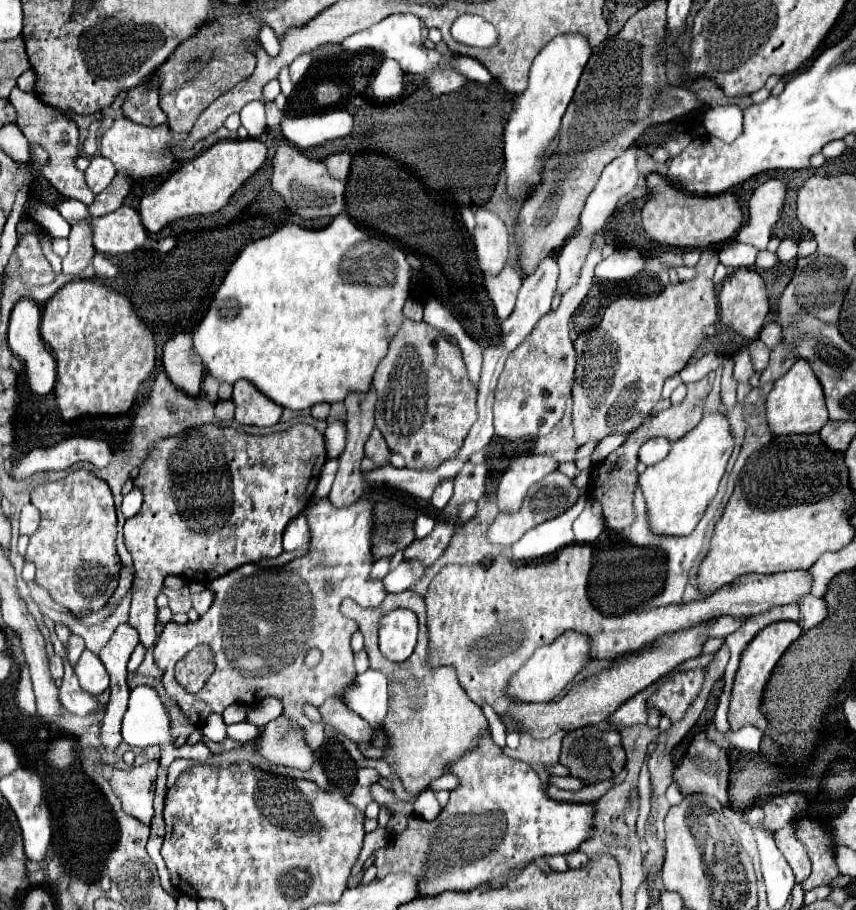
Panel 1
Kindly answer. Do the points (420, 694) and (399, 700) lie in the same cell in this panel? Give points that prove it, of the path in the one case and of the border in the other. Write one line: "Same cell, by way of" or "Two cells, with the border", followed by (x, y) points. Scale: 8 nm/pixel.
Same cell, by way of (409, 702)

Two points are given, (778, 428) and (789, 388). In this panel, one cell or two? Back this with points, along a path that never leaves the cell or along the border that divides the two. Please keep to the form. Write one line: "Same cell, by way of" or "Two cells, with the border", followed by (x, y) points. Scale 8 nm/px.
Same cell, by way of (786, 409)

